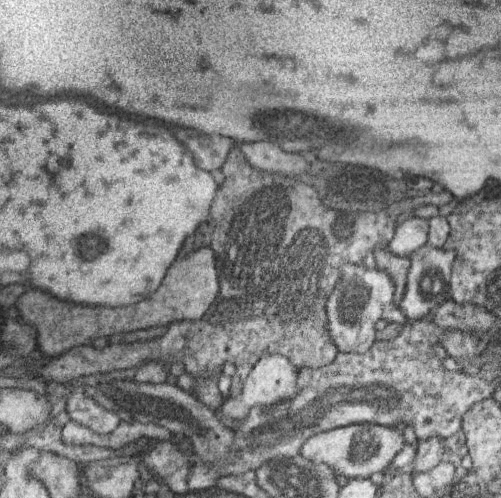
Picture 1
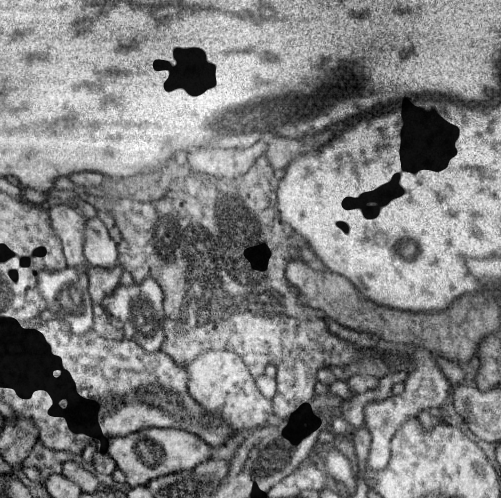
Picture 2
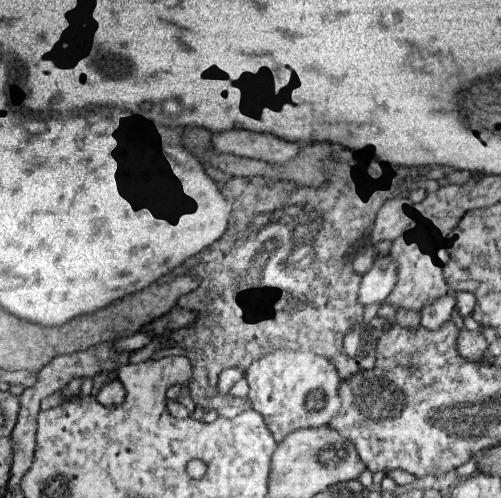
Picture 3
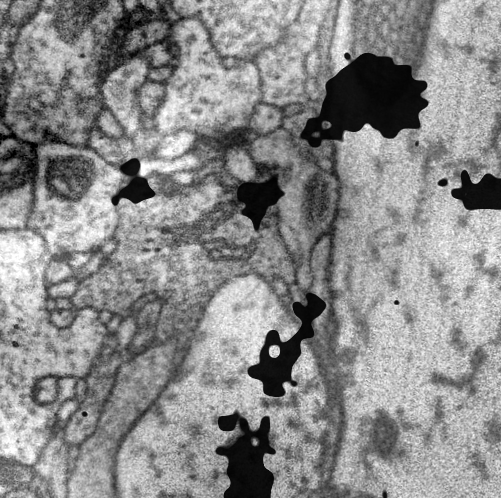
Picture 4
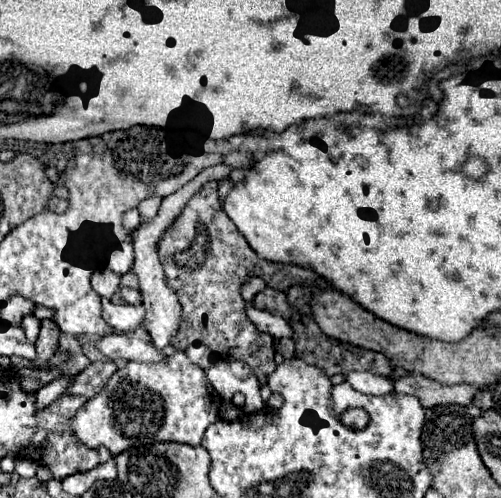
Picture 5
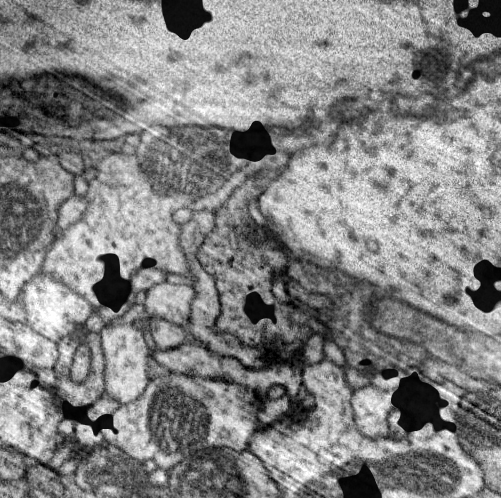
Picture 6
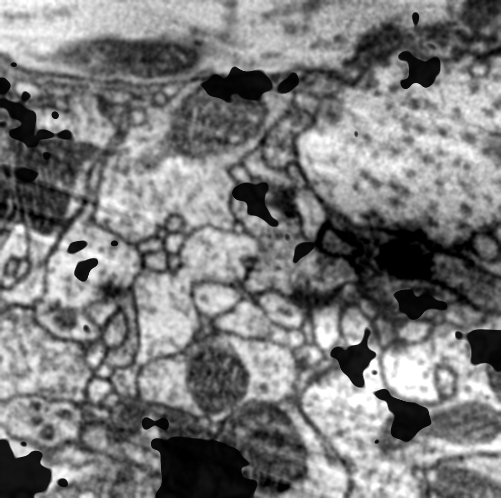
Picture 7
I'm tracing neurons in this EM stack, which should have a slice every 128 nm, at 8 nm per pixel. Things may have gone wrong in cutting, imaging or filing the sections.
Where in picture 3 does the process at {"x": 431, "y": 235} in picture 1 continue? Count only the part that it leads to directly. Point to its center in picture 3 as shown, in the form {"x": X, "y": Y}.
{"x": 419, "y": 282}

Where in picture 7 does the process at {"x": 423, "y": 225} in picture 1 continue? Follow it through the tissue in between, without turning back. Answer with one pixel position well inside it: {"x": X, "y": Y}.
{"x": 212, "y": 300}

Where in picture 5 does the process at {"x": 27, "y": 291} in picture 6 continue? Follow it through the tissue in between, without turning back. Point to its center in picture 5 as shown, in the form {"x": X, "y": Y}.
{"x": 12, "y": 312}

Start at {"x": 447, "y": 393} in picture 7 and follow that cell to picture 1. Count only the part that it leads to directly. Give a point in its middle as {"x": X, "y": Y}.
{"x": 153, "y": 373}

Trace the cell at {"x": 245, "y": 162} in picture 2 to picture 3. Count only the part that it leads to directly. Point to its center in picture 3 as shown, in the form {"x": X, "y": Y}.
{"x": 240, "y": 143}

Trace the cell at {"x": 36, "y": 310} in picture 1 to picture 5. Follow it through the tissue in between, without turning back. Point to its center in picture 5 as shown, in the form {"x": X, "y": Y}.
{"x": 500, "y": 346}

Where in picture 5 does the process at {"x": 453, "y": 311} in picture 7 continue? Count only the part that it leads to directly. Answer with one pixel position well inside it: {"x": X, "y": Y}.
{"x": 429, "y": 394}

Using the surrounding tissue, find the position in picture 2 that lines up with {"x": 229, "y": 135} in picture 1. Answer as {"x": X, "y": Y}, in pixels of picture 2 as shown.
{"x": 271, "y": 135}

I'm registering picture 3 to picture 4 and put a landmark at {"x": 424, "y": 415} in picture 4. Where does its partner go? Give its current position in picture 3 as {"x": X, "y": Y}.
{"x": 120, "y": 27}

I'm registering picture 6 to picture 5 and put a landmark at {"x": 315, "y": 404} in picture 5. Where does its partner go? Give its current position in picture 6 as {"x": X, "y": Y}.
{"x": 356, "y": 402}

